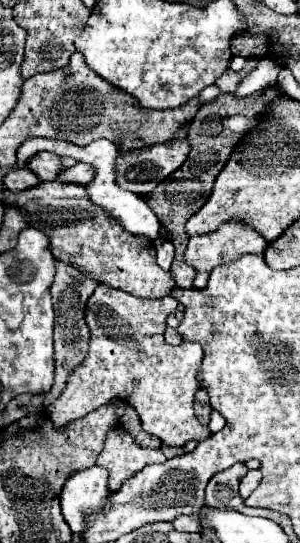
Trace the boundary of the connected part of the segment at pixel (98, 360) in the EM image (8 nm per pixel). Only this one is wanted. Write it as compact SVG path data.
M98 285L92 297L86 305L86 323L90 327L90 351L80 367L76 367L70 375L70 381L64 389L64 393L46 407L46 415L52 421L54 429L64 429L68 423L86 417L88 411L98 409L100 405L106 405L114 399L124 401L132 405L142 421L142 427L160 437L166 445L186 445L188 441L204 441L210 437L210 431L206 425L202 425L192 409L194 393L200 387L198 383L198 369L202 361L202 349L196 343L182 341L180 347L168 345L164 338L166 320L170 314L175 313L178 301L172 301L172 297L164 299L140 299L126 291L110 289L106 285Z

